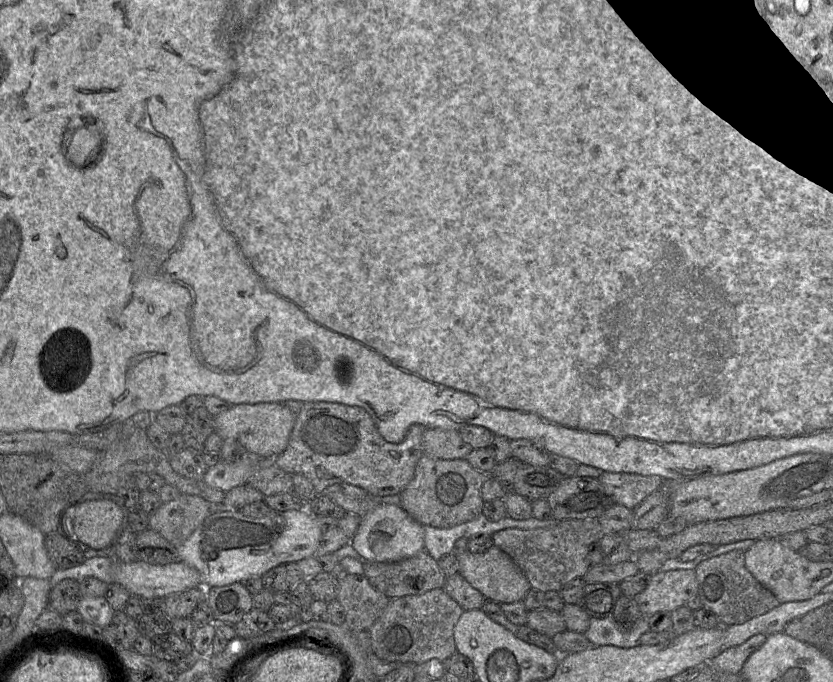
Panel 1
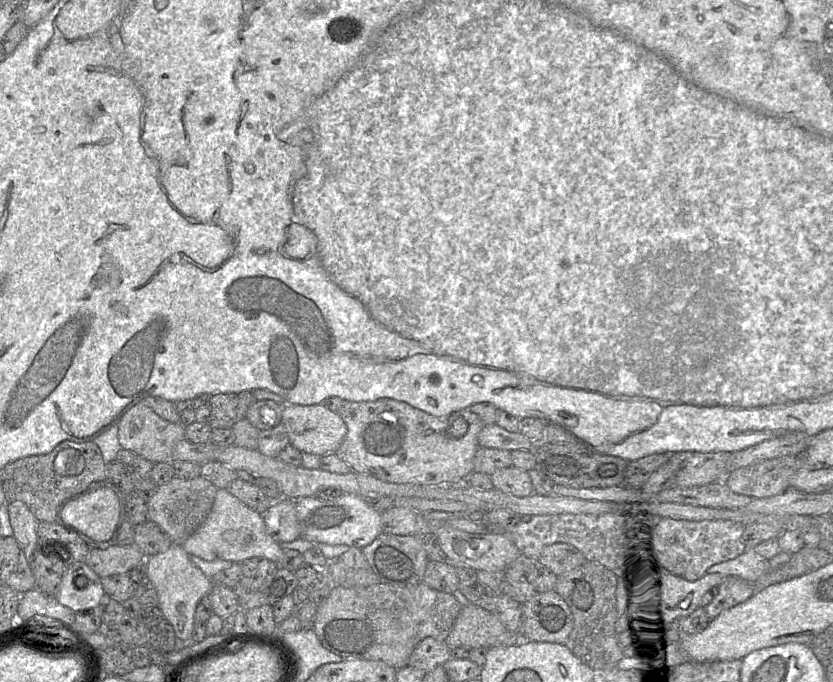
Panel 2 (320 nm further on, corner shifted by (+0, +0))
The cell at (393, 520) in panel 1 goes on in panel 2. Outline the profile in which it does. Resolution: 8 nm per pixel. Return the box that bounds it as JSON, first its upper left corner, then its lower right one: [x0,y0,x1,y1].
[293,493,383,549]

